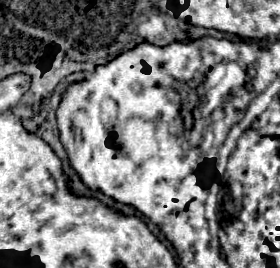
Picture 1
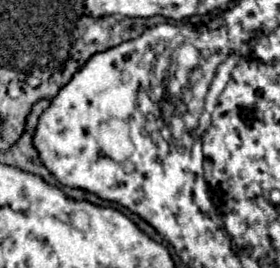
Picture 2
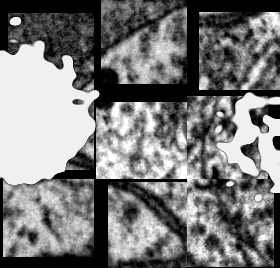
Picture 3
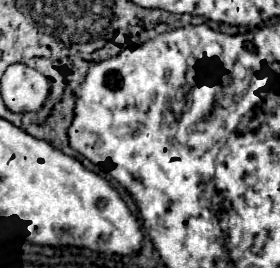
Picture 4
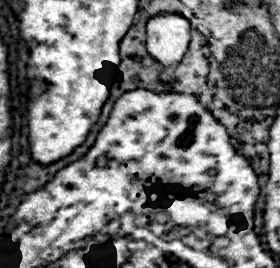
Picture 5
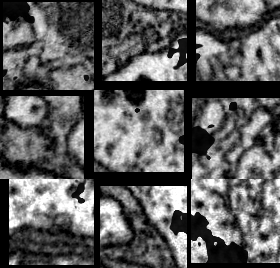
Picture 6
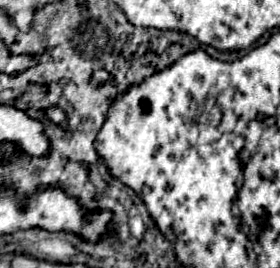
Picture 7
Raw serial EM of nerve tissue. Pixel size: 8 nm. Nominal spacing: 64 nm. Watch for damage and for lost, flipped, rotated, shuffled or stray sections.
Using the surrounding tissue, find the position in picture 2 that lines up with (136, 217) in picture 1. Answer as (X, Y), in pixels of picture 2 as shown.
(124, 220)

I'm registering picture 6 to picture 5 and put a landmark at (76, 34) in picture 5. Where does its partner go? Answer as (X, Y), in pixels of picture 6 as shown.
(16, 186)

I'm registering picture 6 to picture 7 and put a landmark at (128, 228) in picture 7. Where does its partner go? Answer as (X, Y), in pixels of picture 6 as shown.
(126, 223)

